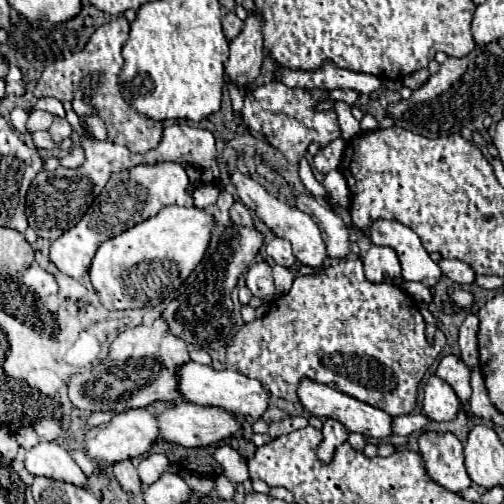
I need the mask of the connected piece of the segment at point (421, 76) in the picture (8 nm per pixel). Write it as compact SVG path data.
M419 70L419 72L415 72L415 74L405 76L405 78L403 78L403 86L415 90L415 88L421 88L427 78L429 78L429 72L427 72L427 70Z

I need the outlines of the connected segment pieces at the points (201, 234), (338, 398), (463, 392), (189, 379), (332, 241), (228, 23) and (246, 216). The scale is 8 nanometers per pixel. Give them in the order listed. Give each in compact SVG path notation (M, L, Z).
M167 206L157 216L125 230L123 234L103 242L91 262L89 276L91 284L97 290L101 304L107 310L123 310L123 308L145 308L145 306L157 306L167 296L171 296L195 270L195 266L203 260L207 246L211 242L211 230L215 228L213 214L201 208L183 208L183 206Z
M303 378L299 382L299 388L297 388L297 398L299 398L299 404L313 416L317 418L333 418L337 422L341 422L349 432L359 432L367 438L385 438L391 434L391 416L379 408L373 408L365 402L359 402L355 400L353 396L349 394L343 394L327 384L319 384L315 380L307 380Z
M449 354L445 358L441 358L437 372L439 378L443 378L447 384L451 384L451 388L455 390L455 394L459 396L459 400L465 404L471 396L471 386L469 386L469 368L463 364L463 360L459 360L457 356Z
M187 362L179 368L179 392L193 404L217 406L231 414L243 414L253 418L261 418L269 406L269 392L259 380L247 378L231 368L215 372L211 366L203 366L197 362Z
M307 194L295 196L295 206L317 222L327 244L327 256L345 258L349 254L349 230L345 222L331 210L331 206L317 202L313 196Z
M227 12L223 16L223 34L227 40L233 40L241 32L241 28L243 28L243 22L237 18L235 12Z
M235 202L235 204L231 206L231 220L233 220L237 226L249 226L249 228L255 226L253 216L251 216L251 212L243 206L243 202Z

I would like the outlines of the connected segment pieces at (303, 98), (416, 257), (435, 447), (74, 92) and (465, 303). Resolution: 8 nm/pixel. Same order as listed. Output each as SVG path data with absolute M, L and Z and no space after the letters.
M269 82L263 86L243 86L245 106L241 110L243 126L249 130L257 130L265 134L271 146L275 146L291 164L298 164L307 152L311 142L319 142L321 146L339 138L337 114L333 110L319 112L317 100L303 88L287 88L281 82Z
M377 220L369 228L369 238L373 244L391 246L397 252L405 280L415 280L433 288L443 276L441 268L429 258L419 236L401 222Z
M423 432L419 436L419 452L437 484L457 494L471 486L463 464L463 446L451 432Z
M119 16L103 26L99 26L91 40L85 44L83 50L75 52L71 58L65 58L61 62L45 66L33 94L35 98L43 96L53 96L61 102L71 102L71 100L83 100L91 106L95 106L97 114L107 126L107 136L115 144L123 144L133 152L149 152L155 148L163 136L163 126L157 120L151 120L147 116L137 114L123 98L119 92L119 82L117 74L121 72L123 58L121 58L121 48L129 38L129 22Z
M459 288L459 290L453 292L451 298L453 298L455 306L459 306L459 308L471 308L471 306L473 306L473 294L471 294L469 290Z

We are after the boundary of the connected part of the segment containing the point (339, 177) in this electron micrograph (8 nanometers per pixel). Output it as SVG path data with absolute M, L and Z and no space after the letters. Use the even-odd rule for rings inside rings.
M339 170L327 172L321 184L323 184L325 190L327 190L327 202L329 202L331 206L339 206L339 208L349 208L349 206L351 206L347 182L343 180L343 174L341 174Z

